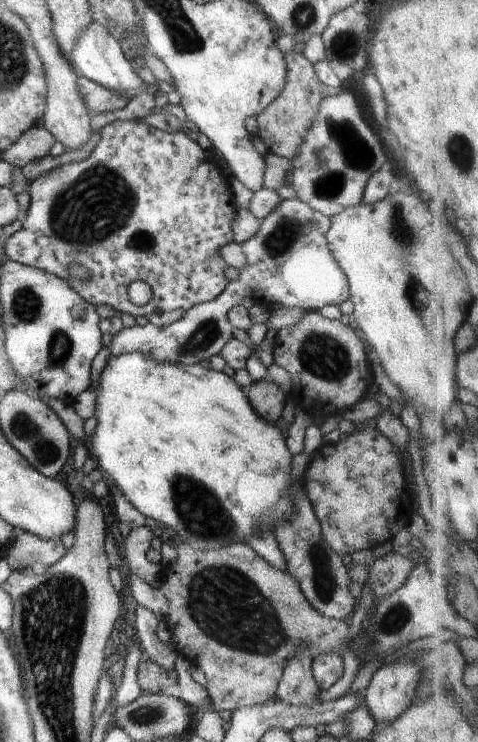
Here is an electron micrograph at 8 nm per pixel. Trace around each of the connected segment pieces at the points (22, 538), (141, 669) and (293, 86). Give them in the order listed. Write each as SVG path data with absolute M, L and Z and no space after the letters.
M18 527L14 529L14 536L12 546L5 556L13 571L24 570L34 562L41 562L47 568L56 564L67 553L59 538L42 540Z
M147 657L139 662L136 678L144 693L162 693L169 686L179 684L175 670L166 672L166 668L158 666Z
M299 49L284 55L286 58L286 84L282 88L282 92L278 94L278 98L268 104L264 108L264 112L260 112L257 118L258 133L256 136L264 140L264 144L268 146L268 150L276 156L294 160L300 154L300 146L304 142L304 136L308 134L308 130L312 128L318 108L322 104L322 100L332 92L326 84L320 82L310 64Z

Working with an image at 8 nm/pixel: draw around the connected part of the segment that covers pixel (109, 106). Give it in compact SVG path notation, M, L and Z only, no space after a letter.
M80 76L77 83L78 90L82 94L82 100L84 100L84 104L86 104L91 115L124 108L129 102L126 96L118 96L116 92L112 92L112 90L108 90L108 88L104 88L104 86L100 86L100 84L96 84L84 76Z

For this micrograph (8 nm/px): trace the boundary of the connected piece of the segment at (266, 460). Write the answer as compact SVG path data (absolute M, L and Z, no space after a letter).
M130 352L130 354L120 354L120 356L110 357L104 370L100 372L98 378L98 394L96 396L96 430L88 438L89 454L92 454L97 468L110 476L110 480L116 484L120 494L138 510L150 518L157 520L161 526L167 526L175 531L175 541L188 542L194 550L210 550L218 546L230 546L236 542L246 542L248 536L256 535L262 528L267 528L274 534L274 525L280 524L282 520L290 518L294 510L294 496L298 490L304 488L302 482L296 482L292 476L292 454L286 448L286 438L283 430L280 430L274 422L262 420L258 412L250 406L247 394L242 392L242 388L236 384L232 376L226 375L222 371L206 369L199 364L181 364L168 362L156 362L152 356L144 352Z

